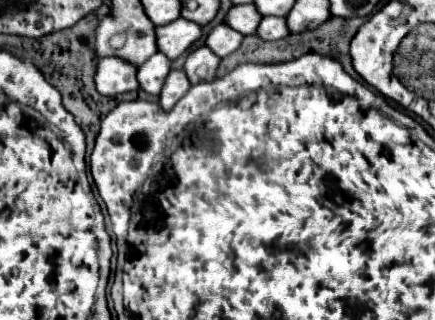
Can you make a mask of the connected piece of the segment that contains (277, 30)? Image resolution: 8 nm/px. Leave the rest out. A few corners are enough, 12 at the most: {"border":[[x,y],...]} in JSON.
{"border":[[266,16],[256,34],[262,40],[280,40],[290,32],[284,18]]}

